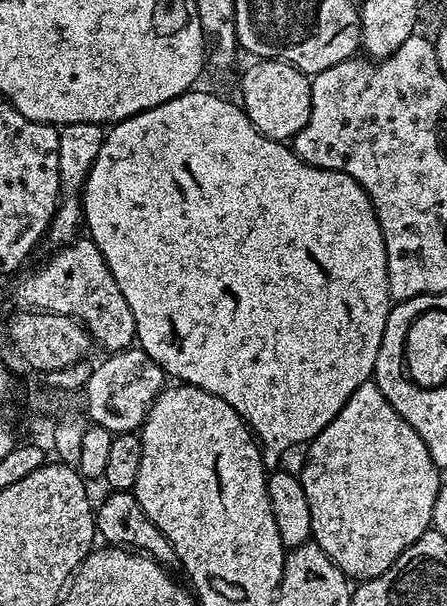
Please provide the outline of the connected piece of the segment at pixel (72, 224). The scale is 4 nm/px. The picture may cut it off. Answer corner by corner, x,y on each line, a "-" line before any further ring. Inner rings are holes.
91,122
62,124
58,132
59,201
47,230
47,239
50,239
55,247
74,242
84,226
82,191
106,135
100,124

